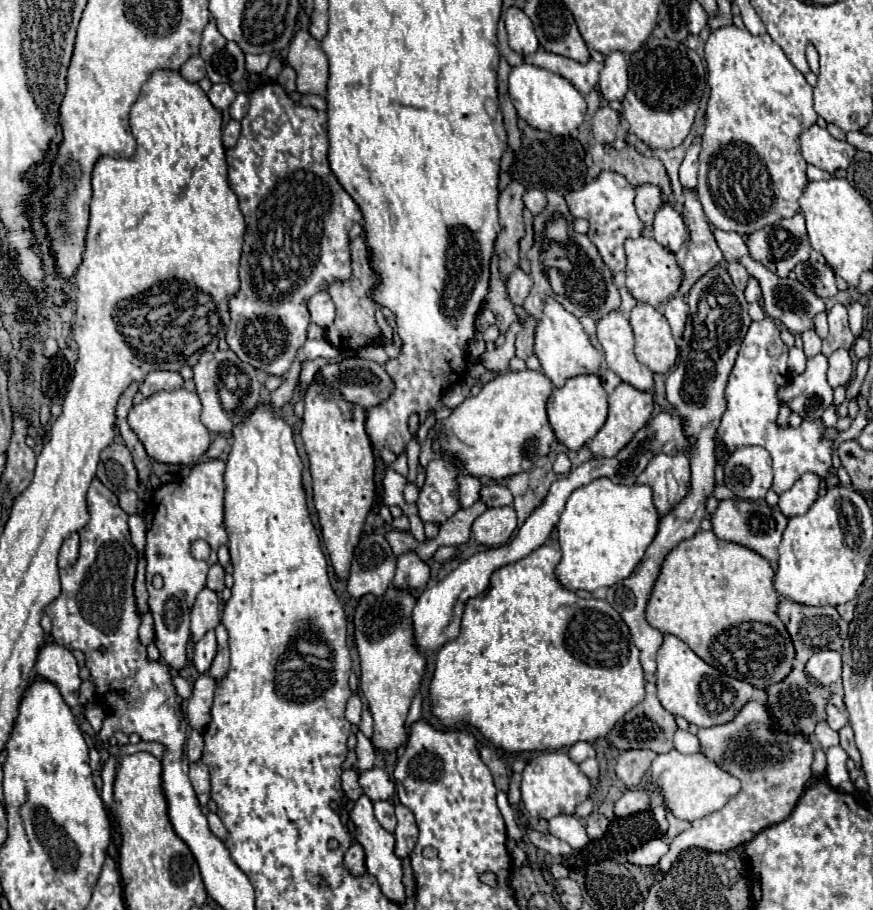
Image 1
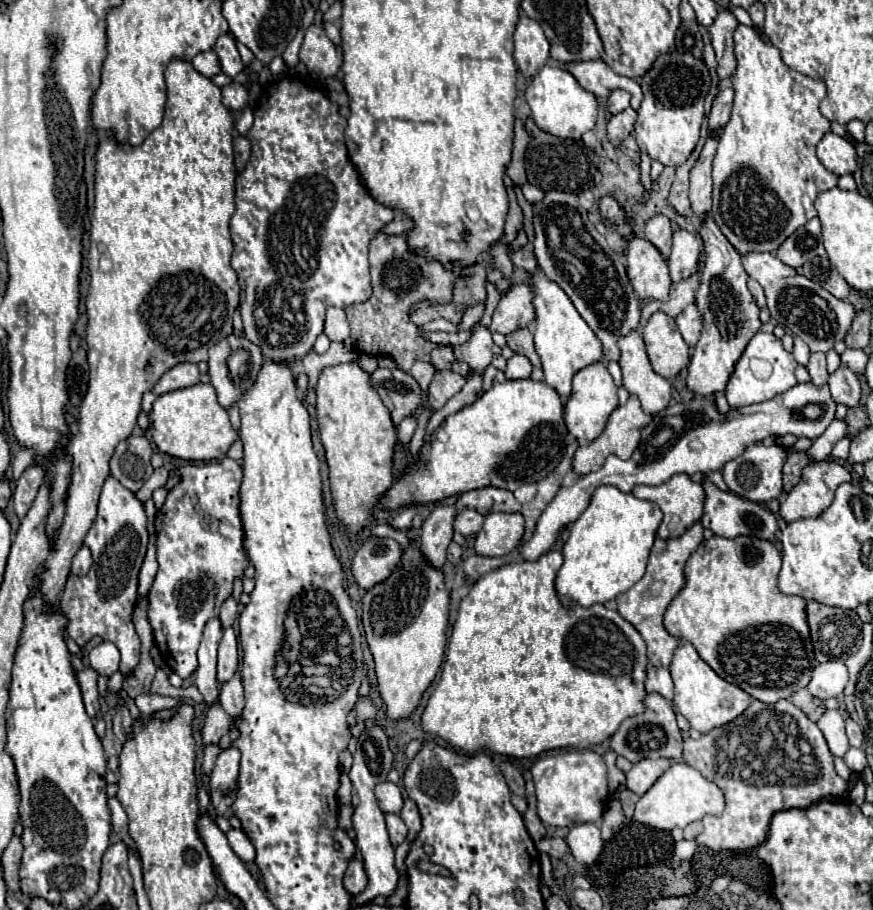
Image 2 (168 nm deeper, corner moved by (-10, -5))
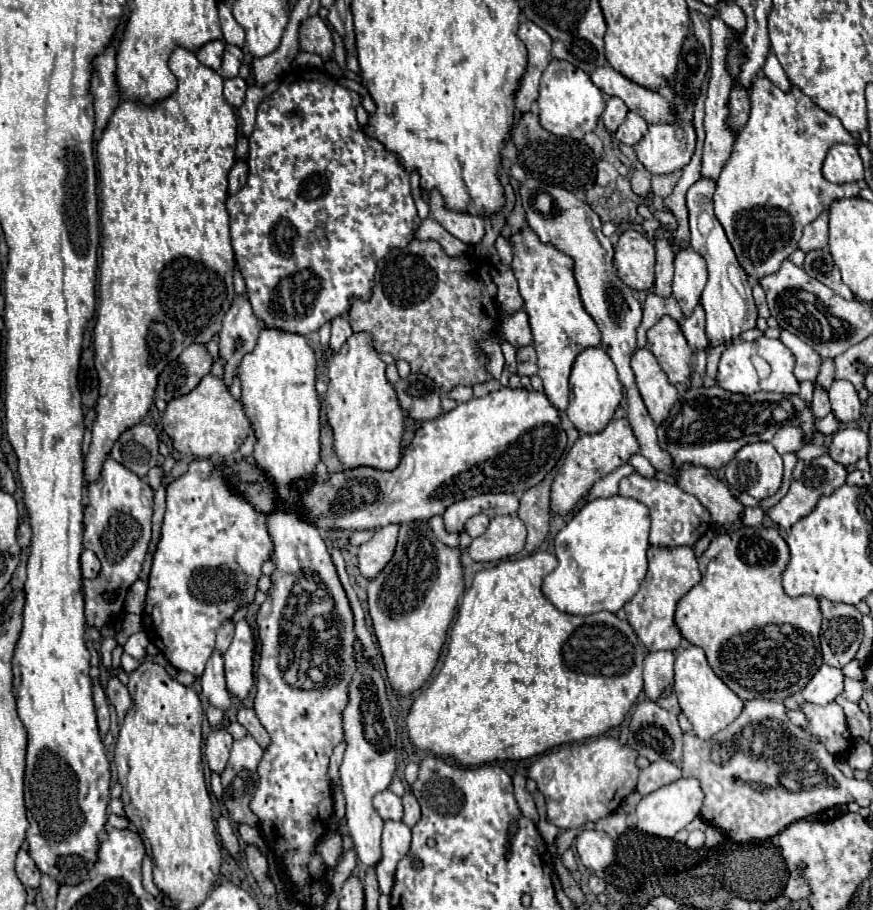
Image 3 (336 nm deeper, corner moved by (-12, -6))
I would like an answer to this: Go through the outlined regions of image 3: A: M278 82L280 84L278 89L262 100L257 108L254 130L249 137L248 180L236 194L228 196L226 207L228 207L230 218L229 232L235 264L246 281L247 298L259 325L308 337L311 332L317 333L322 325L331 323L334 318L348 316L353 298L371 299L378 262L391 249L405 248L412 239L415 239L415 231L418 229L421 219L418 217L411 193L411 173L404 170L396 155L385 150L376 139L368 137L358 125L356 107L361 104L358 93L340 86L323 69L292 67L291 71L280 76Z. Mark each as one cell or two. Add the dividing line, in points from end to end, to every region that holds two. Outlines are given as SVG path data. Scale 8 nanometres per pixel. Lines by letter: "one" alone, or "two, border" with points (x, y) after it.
A: one

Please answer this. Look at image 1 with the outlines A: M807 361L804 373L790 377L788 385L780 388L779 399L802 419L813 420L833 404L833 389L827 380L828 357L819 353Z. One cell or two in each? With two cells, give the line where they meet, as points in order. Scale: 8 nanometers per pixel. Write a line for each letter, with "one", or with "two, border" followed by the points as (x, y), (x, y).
A: one

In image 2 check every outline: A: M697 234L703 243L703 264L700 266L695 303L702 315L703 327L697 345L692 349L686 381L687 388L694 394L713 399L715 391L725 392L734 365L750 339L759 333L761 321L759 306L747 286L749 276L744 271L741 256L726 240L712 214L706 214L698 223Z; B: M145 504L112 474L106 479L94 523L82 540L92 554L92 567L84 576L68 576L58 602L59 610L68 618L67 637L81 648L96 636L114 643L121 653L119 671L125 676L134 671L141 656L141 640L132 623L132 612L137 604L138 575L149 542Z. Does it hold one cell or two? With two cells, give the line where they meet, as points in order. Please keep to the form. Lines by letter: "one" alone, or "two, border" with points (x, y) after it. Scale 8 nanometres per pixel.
A: one
B: one

